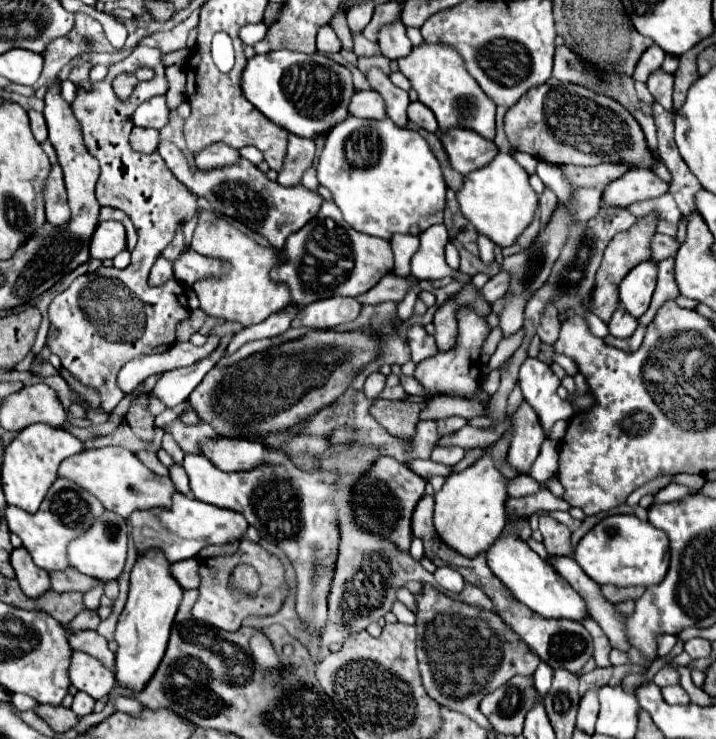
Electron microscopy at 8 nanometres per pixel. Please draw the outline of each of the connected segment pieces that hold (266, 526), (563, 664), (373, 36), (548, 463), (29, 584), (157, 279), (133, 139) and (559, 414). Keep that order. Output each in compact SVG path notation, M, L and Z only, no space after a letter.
M187 454L183 460L183 468L189 476L191 492L197 500L209 502L213 506L231 508L245 514L247 522L259 528L261 538L273 540L281 546L281 550L289 556L297 572L297 614L305 624L321 626L327 616L327 592L333 574L333 562L337 556L337 520L335 510L331 506L333 496L333 474L307 474L299 470L293 462L285 462L283 466L259 466L249 472L223 472L213 462L209 462L203 454Z
M423 496L417 506L415 506L415 512L413 512L413 518L411 518L411 530L413 530L413 536L423 540L423 546L425 546L425 554L431 558L437 556L441 558L445 564L449 564L451 568L455 568L457 572L463 574L463 578L475 586L481 586L481 590L493 600L495 604L495 610L497 614L521 636L521 640L545 662L549 664L551 668L563 668L563 670L569 670L573 674L577 674L585 664L587 660L593 656L593 640L591 640L591 634L585 630L585 626L581 622L573 622L573 620L547 620L547 618L541 618L539 614L533 614L533 610L529 610L527 606L521 606L521 602L517 602L517 598L513 598L513 594L509 594L509 590L505 590L505 586L501 584L501 580L491 574L491 568L487 566L487 558L485 558L485 552L477 554L475 558L467 558L463 554L457 554L457 550L449 548L445 542L441 542L439 534L435 532L435 526L433 526L433 508L435 508L435 498L433 496Z
M385 2L385 4L377 4L371 22L367 24L367 28L363 30L363 36L377 42L379 30L387 24L393 24L395 20L399 20L399 12L401 12L401 4L399 2Z
M547 438L541 446L541 452L531 468L531 476L537 480L537 482L545 482L549 480L555 472L557 472L557 458L559 458L559 442L557 440L551 440Z
M17 548L11 552L11 564L21 584L21 590L29 598L39 598L47 590L51 590L51 578L45 570L37 568L31 560L31 554L25 548Z
M163 256L157 258L157 262L153 264L151 268L151 274L149 274L149 282L153 286L161 286L161 282L167 282L173 278L173 266L169 260L165 260Z
M133 128L131 130L131 136L129 136L129 144L131 144L131 148L135 150L135 152L145 152L145 154L149 154L149 152L153 152L155 148L157 148L157 144L159 144L159 138L157 138L157 130L153 130L153 128Z
M527 358L519 370L519 386L525 402L537 412L545 434L549 434L555 422L569 421L575 415L573 406L557 396L559 384L557 374L539 358Z

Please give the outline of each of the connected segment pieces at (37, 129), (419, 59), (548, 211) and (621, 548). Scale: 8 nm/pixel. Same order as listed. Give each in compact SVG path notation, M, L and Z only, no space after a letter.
M29 110L29 120L31 120L31 130L33 130L35 140L37 140L37 142L47 140L47 126L45 126L43 114L39 114L39 112L35 112L35 110Z
M423 42L399 60L399 70L409 78L419 100L433 110L439 122L439 134L451 128L467 128L487 140L495 138L495 102L477 86L477 80L467 72L461 54L457 54L453 46Z
M545 188L545 192L539 196L539 218L541 218L541 226L545 226L551 218L551 214L555 212L557 208L557 196Z
M615 514L603 518L581 538L575 548L575 560L583 572L601 586L651 586L667 574L669 538L663 530L641 522L635 514Z

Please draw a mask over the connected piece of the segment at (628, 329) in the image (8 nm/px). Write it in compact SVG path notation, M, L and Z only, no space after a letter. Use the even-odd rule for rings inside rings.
M617 308L615 314L613 314L613 318L609 320L609 332L611 332L613 336L617 336L617 338L627 338L627 336L631 336L631 334L635 332L635 328L637 328L637 318L631 316L631 314L629 314L627 310L623 310L623 308Z

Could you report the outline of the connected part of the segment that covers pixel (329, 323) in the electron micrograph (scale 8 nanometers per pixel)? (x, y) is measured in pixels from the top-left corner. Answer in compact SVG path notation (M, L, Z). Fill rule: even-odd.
M333 296L317 300L309 306L303 306L293 318L293 328L333 328L343 322L351 322L359 316L361 304L351 296Z

